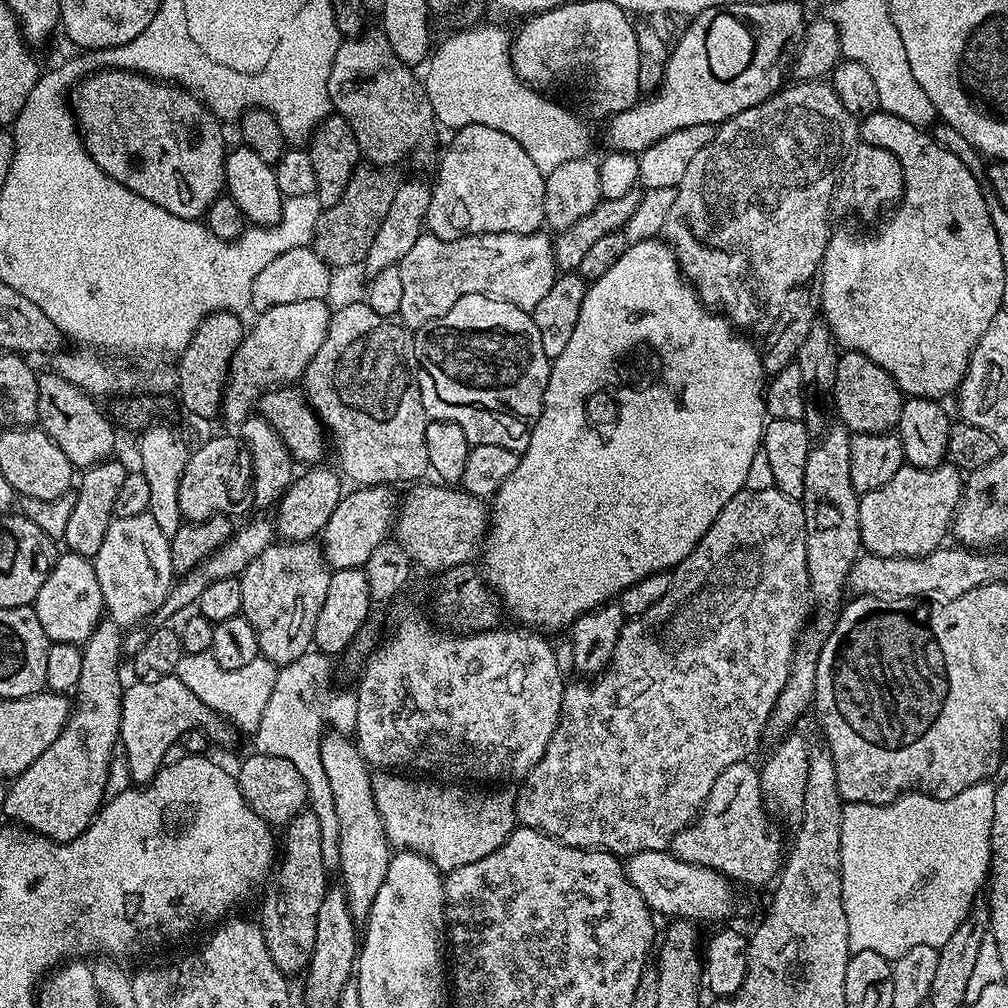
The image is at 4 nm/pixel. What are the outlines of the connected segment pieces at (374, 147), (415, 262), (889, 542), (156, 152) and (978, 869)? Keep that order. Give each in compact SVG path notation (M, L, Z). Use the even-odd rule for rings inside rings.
M361 34L341 39L338 50L334 54L334 66L330 66L330 82L328 96L332 100L335 115L346 118L350 122L350 130L354 130L354 138L358 138L361 157L373 166L384 164L400 164L408 160L419 148L424 148L432 140L432 131L438 128L434 106L430 106L430 98L426 94L421 77L415 76L409 65L402 63L398 54L390 46L383 34L368 36Z
M547 231L518 234L517 232L495 232L494 234L478 234L463 236L457 240L443 240L431 234L421 234L418 242L399 262L402 276L402 302L398 316L405 329L415 330L434 318L442 318L458 298L466 298L466 294L482 294L493 296L502 302L510 302L523 312L531 312L544 295L554 286L558 269L552 245L553 237Z
M945 462L936 468L915 468L905 463L903 468L878 490L870 490L860 496L858 522L860 523L860 543L873 556L925 556L945 543L944 535L949 535L952 522L956 518L956 507L964 490L964 480L959 468Z
M106 68L83 77L71 89L70 107L72 115L76 118L76 126L84 149L90 154L90 158L94 158L96 165L110 178L114 178L114 182L118 182L122 186L126 186L126 190L146 198L146 202L154 202L154 206L163 208L167 215L176 216L181 222L199 221L203 217L204 211L210 206L210 202L214 202L214 198L225 191L224 157L226 147L224 148L224 132L220 129L223 127L221 121L217 120L216 115L196 97L195 92L187 92L179 84L157 80L151 76L141 76L138 72L125 72L122 68Z
M981 782L962 790L949 800L933 796L909 794L901 796L893 804L845 804L842 814L842 906L846 910L848 932L950 932L970 915L973 904L977 903L980 887L985 887L992 867L992 823L994 822L994 794L996 784Z

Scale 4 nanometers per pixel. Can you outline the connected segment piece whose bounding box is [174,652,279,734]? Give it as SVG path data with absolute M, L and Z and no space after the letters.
M203 652L192 655L185 653L179 660L174 675L197 694L204 704L218 706L220 714L239 731L241 729L248 734L254 734L261 724L262 711L266 710L266 705L274 692L278 672L277 665L261 656L237 671L223 670L222 666L214 661L211 652Z

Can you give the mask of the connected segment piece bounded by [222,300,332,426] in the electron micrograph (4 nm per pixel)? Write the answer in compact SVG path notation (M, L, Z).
M299 300L286 302L282 306L268 308L259 313L256 321L245 331L244 341L238 346L231 366L228 367L228 383L224 386L223 419L228 419L232 426L239 426L245 418L259 405L263 393L281 386L291 385L303 377L306 366L310 366L310 358L318 354L318 346L326 338L326 330L332 321L332 312L324 300Z

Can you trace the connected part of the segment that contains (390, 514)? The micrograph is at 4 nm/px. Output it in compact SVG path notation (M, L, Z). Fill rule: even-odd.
M376 484L373 488L357 487L356 492L341 495L338 506L334 506L334 514L330 514L330 522L326 522L322 533L322 551L324 561L329 569L363 568L364 564L378 550L378 546L389 539L394 528L398 511L398 499L391 487Z

